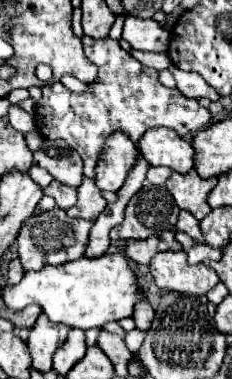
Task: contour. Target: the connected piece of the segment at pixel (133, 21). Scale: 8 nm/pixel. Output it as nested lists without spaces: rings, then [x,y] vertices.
[[[126,16],[122,38],[136,50],[142,52],[166,52],[170,42],[170,32],[164,30],[156,20],[142,20],[136,16]]]

